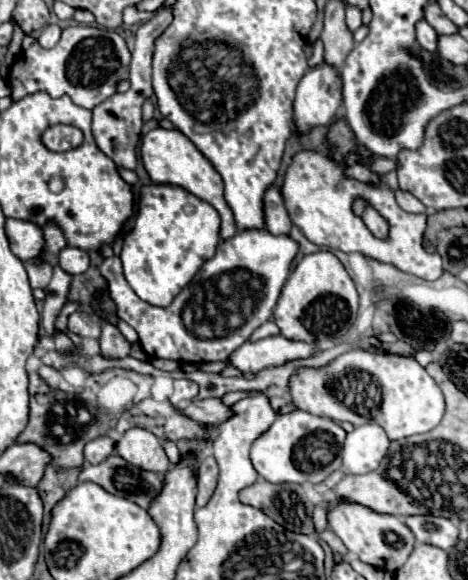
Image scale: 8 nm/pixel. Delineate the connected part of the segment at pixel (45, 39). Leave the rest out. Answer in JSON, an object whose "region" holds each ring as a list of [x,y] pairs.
{"region":[[[50,24],[50,26],[46,26],[44,30],[42,30],[42,34],[38,36],[38,44],[42,46],[42,48],[52,48],[58,40],[60,40],[60,28],[58,26],[54,26],[54,24]]]}

